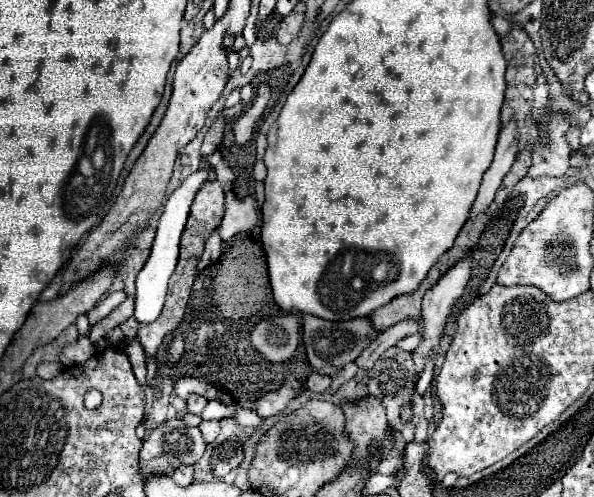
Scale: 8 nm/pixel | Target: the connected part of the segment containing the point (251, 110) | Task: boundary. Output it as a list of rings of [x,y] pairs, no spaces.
[[[261,85],[261,87],[257,89],[251,105],[247,105],[245,111],[241,113],[241,117],[235,119],[235,123],[233,123],[235,143],[245,145],[247,141],[251,141],[253,131],[255,131],[255,125],[257,125],[259,117],[263,115],[263,109],[267,107],[267,101],[269,101],[269,89]]]

